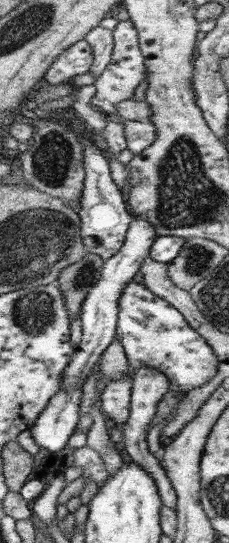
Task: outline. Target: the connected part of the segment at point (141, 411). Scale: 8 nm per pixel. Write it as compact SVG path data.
M141 367L137 369L134 373L134 385L131 399L131 416L128 423L125 425L125 436L123 437L122 446L127 450L127 453L132 458L132 461L140 463L140 466L146 470L154 480L156 480L156 486L160 490L160 496L162 496L162 502L164 506L170 506L172 509L177 510L178 497L176 489L170 478L168 478L168 473L164 468L162 468L162 463L160 463L159 455L152 454L148 451L148 425L150 421L154 419L156 411L158 411L158 403L162 401L162 397L166 395L169 391L169 377L158 371L155 367Z

